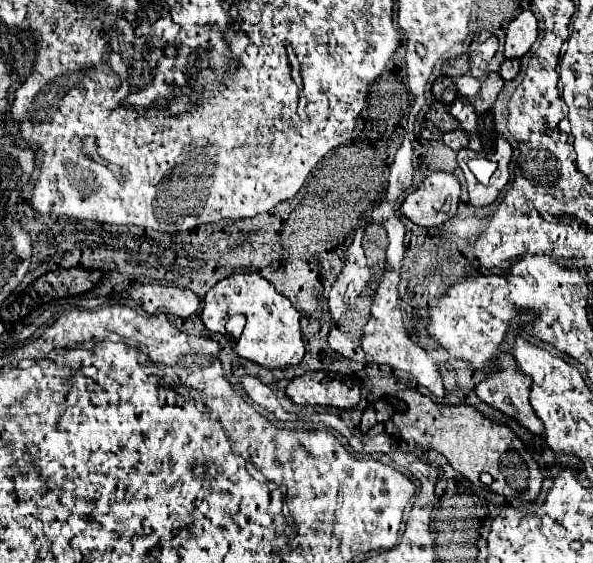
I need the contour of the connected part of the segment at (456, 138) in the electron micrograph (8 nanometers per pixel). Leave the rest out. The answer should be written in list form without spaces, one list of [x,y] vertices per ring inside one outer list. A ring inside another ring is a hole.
[[[456,130],[456,132],[450,132],[444,136],[444,144],[456,152],[462,148],[468,148],[468,140],[470,140],[470,134],[464,130]]]

